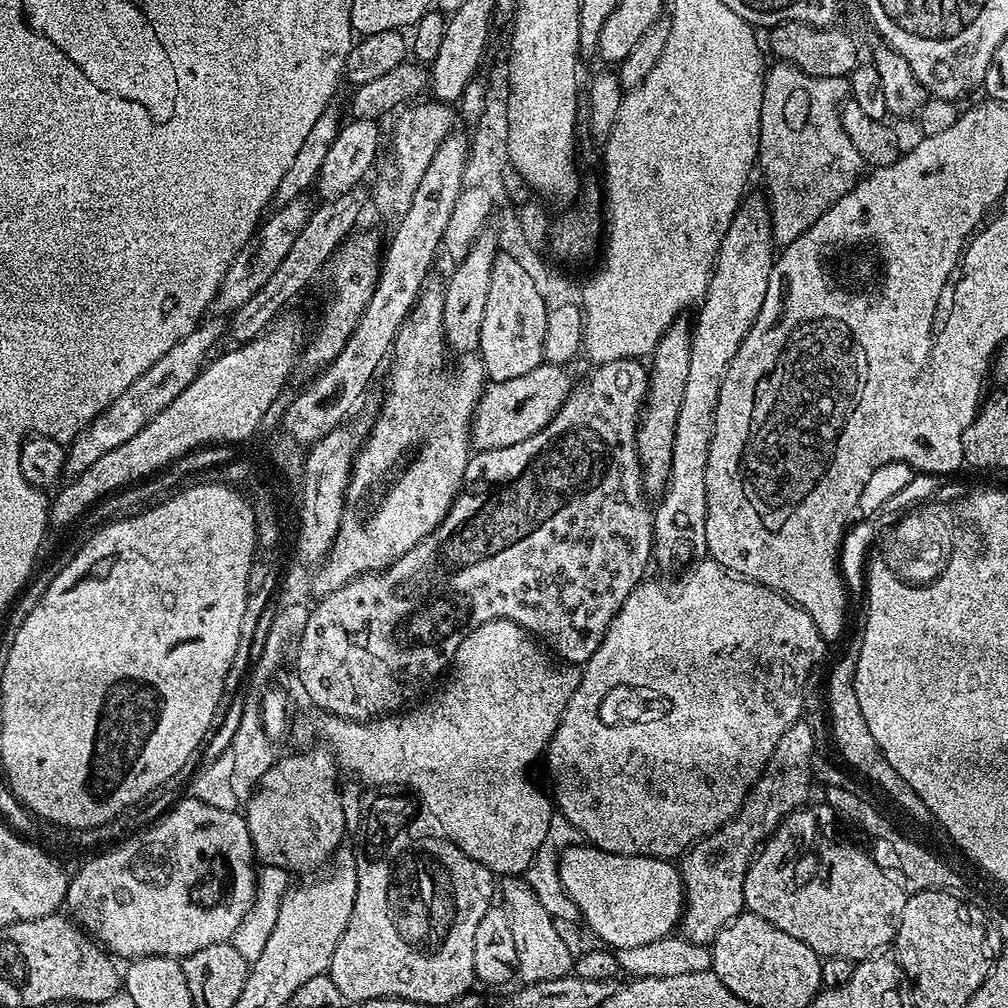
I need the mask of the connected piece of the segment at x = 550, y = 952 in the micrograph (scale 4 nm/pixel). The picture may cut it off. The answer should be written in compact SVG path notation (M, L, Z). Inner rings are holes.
M508 878L503 881L503 907L508 909L514 930L514 946L518 950L518 966L516 967L521 981L533 984L542 977L567 976L573 971L574 957L566 945L562 943L556 929L556 920L546 912L524 878Z

